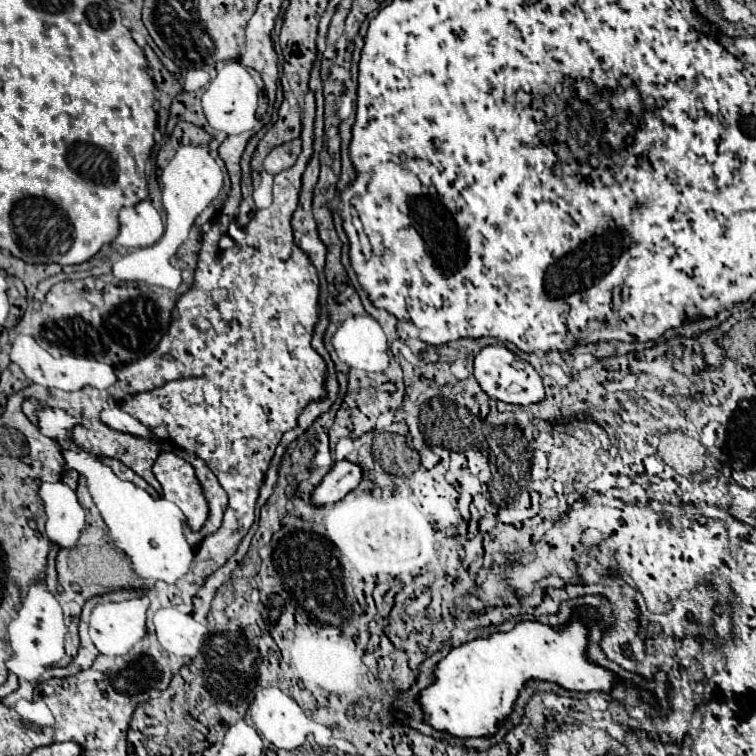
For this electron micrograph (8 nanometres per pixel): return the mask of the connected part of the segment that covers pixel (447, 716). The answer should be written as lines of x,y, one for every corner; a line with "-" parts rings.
573,614
573,620
563,630
553,630
541,622
525,620
519,622
511,632
499,632
491,634
489,638
479,638
473,642
467,642
459,648
453,648
435,668
435,682
427,686
421,692
421,706
425,712
425,720
443,732
449,732
459,738
471,738
471,736
491,736
495,734
499,722
511,714
511,706
519,692
523,690
525,682
531,678
537,680
551,680
567,690
601,690
611,692
613,684
619,680
613,672
587,662
585,660
585,646
587,646
587,626
585,622

